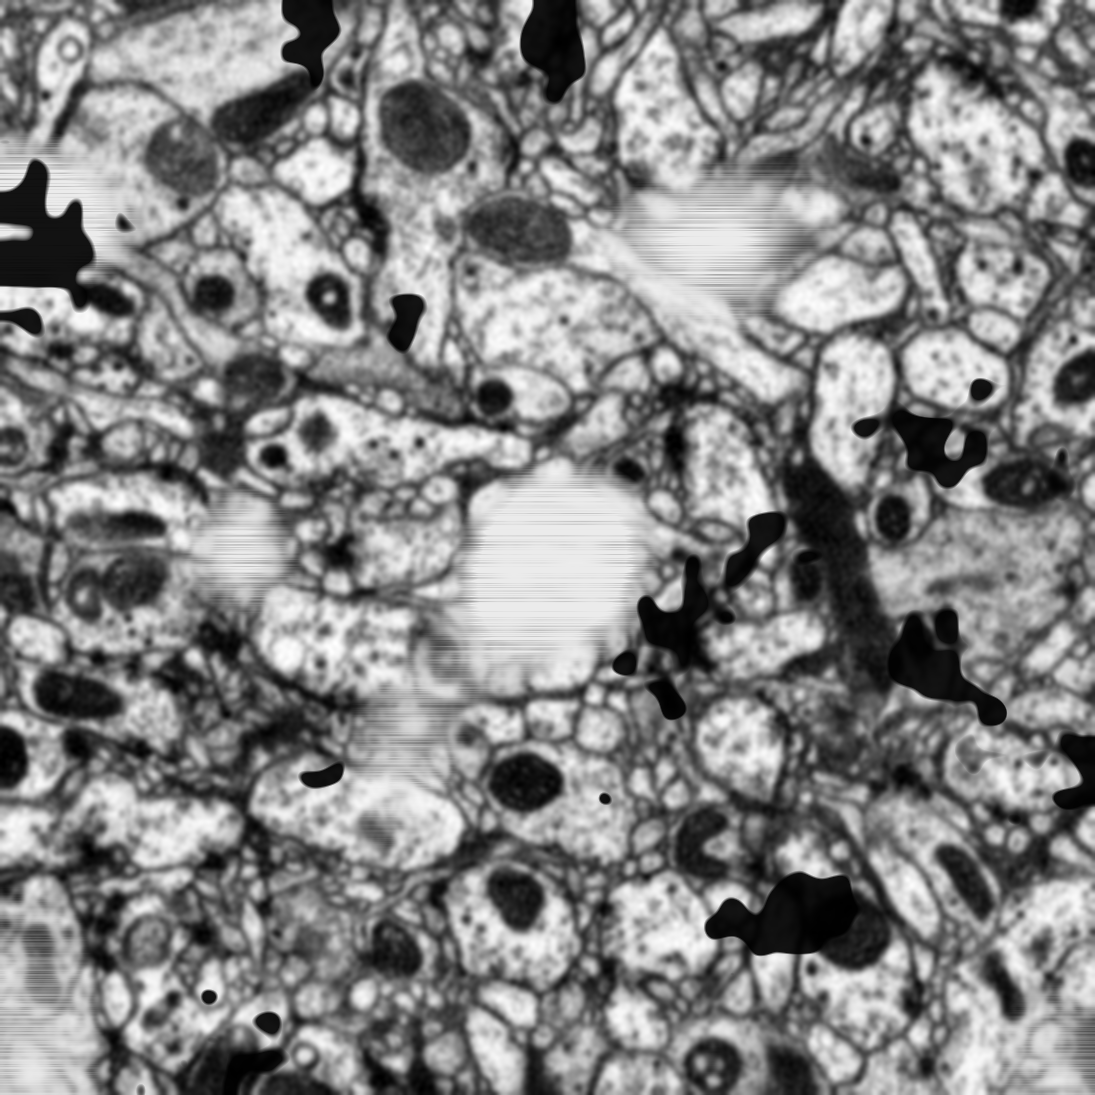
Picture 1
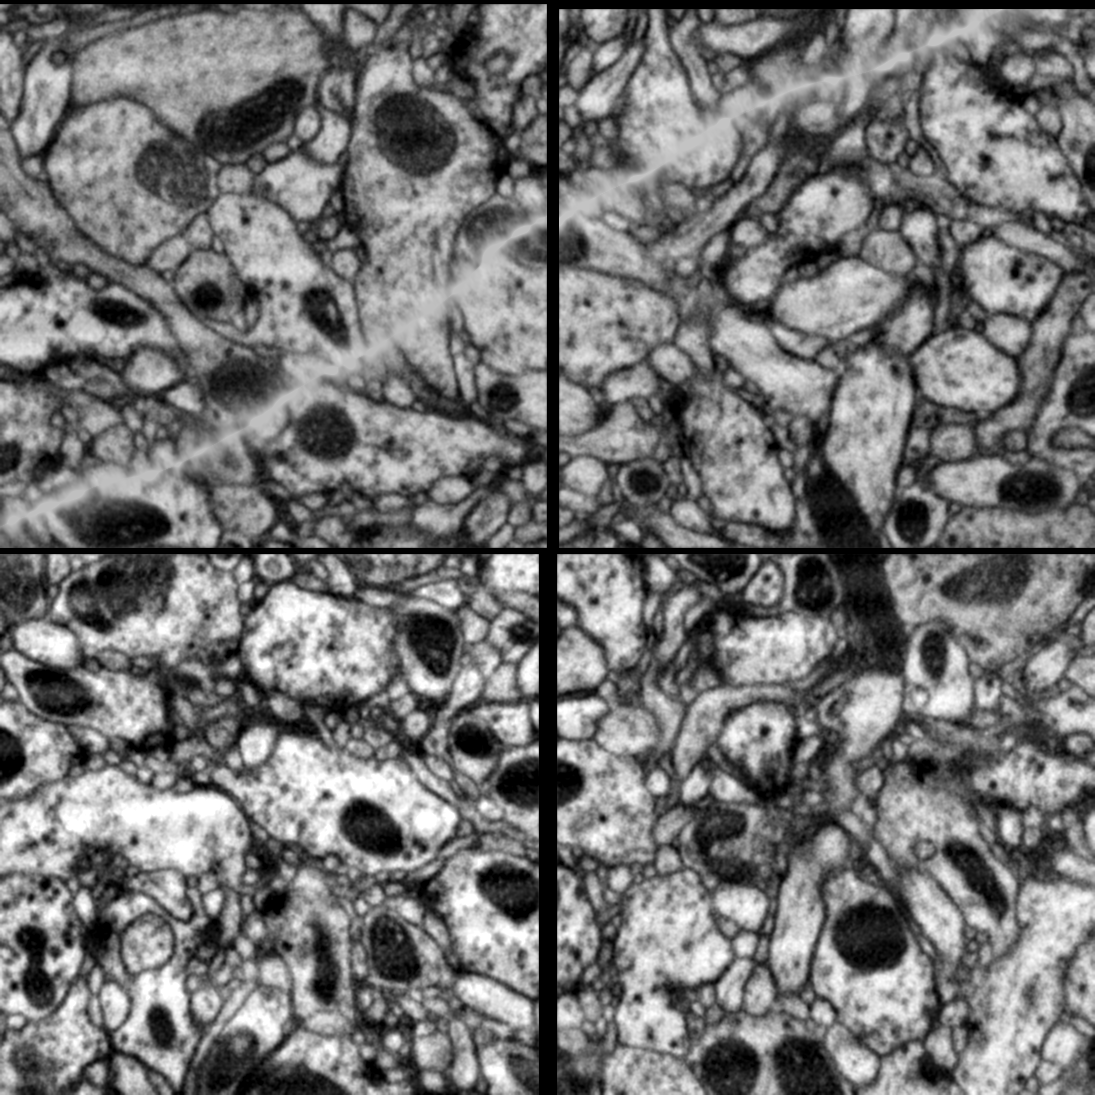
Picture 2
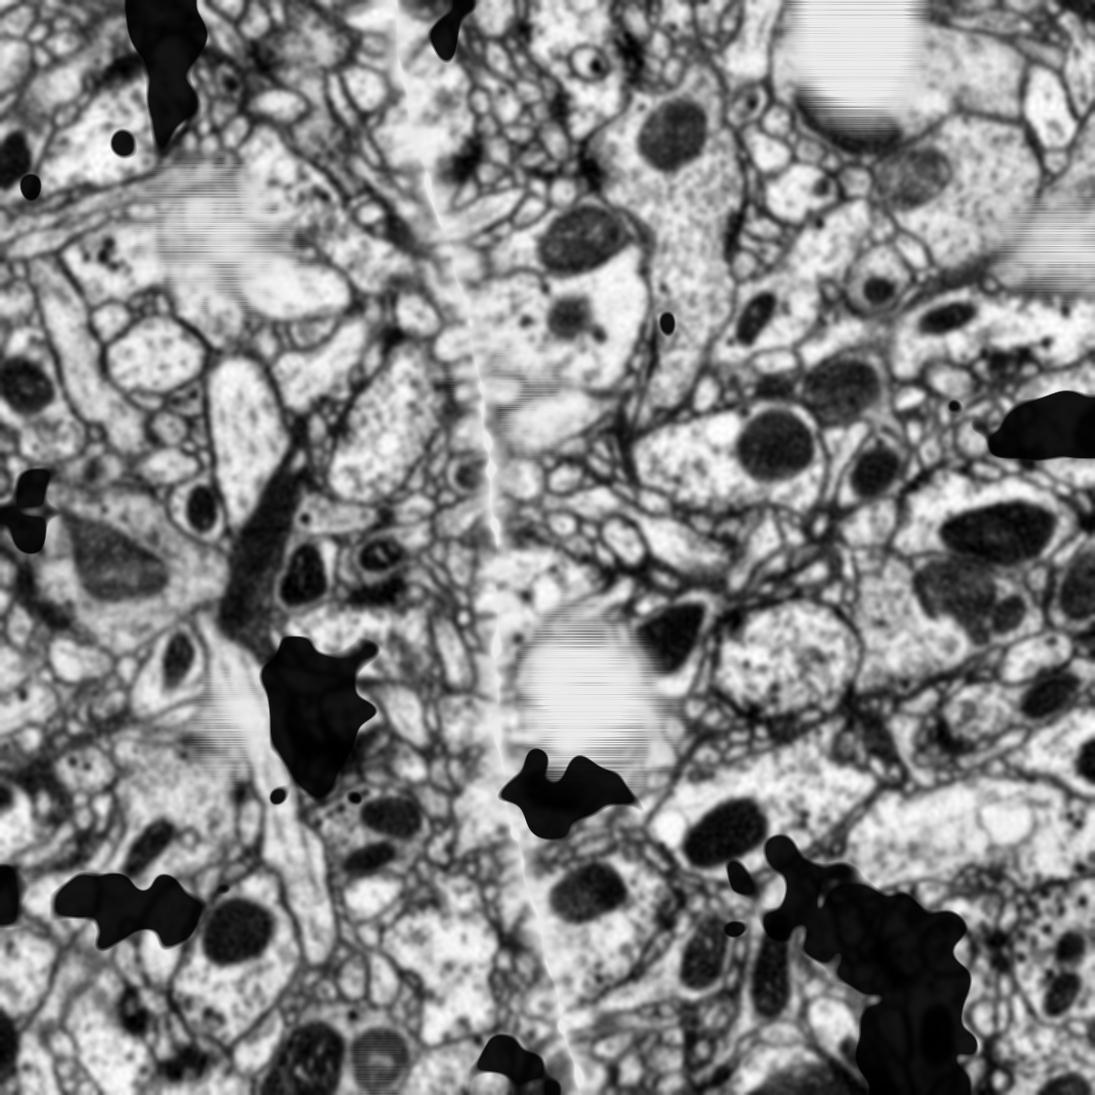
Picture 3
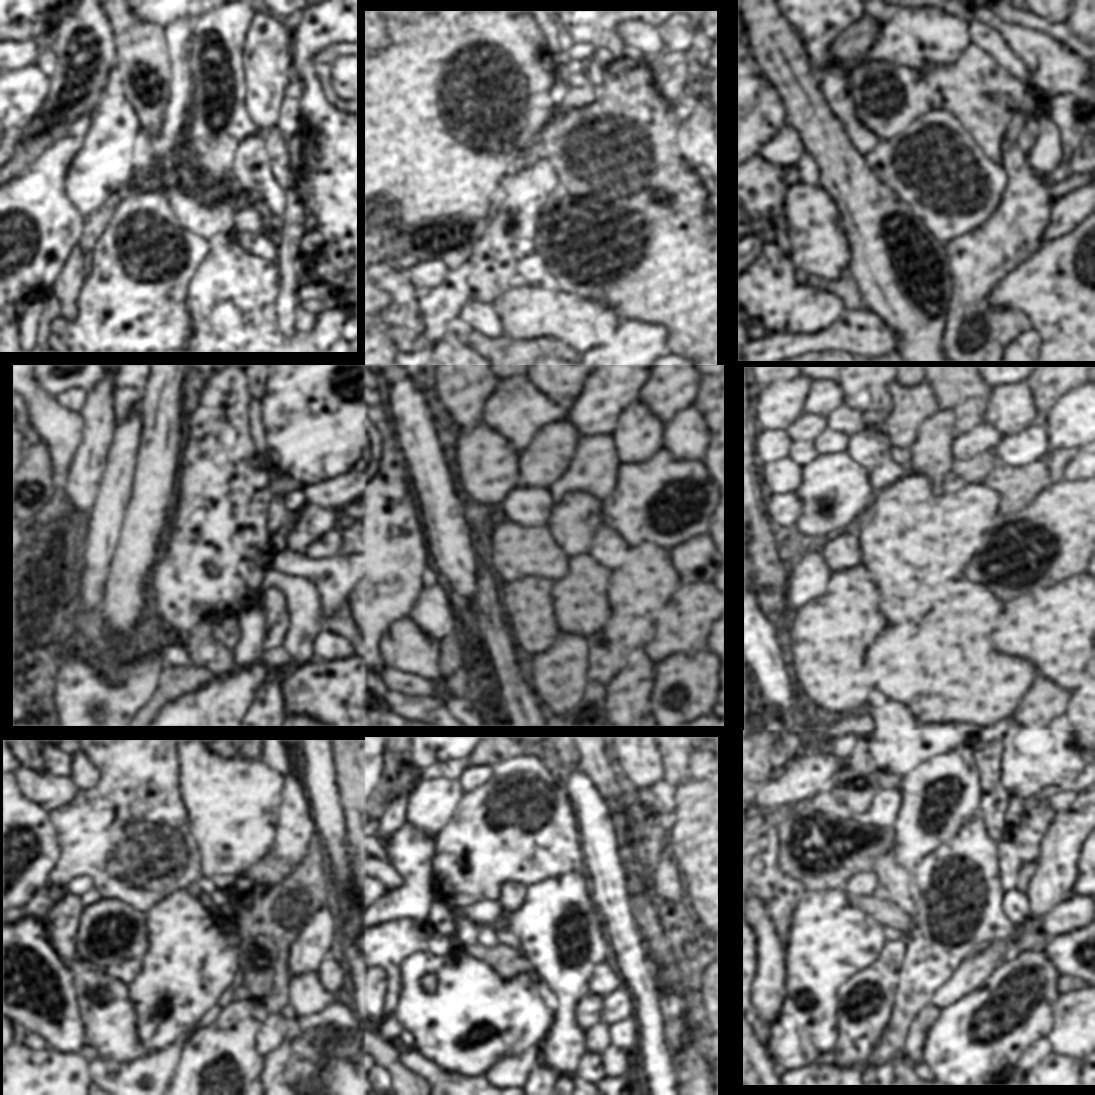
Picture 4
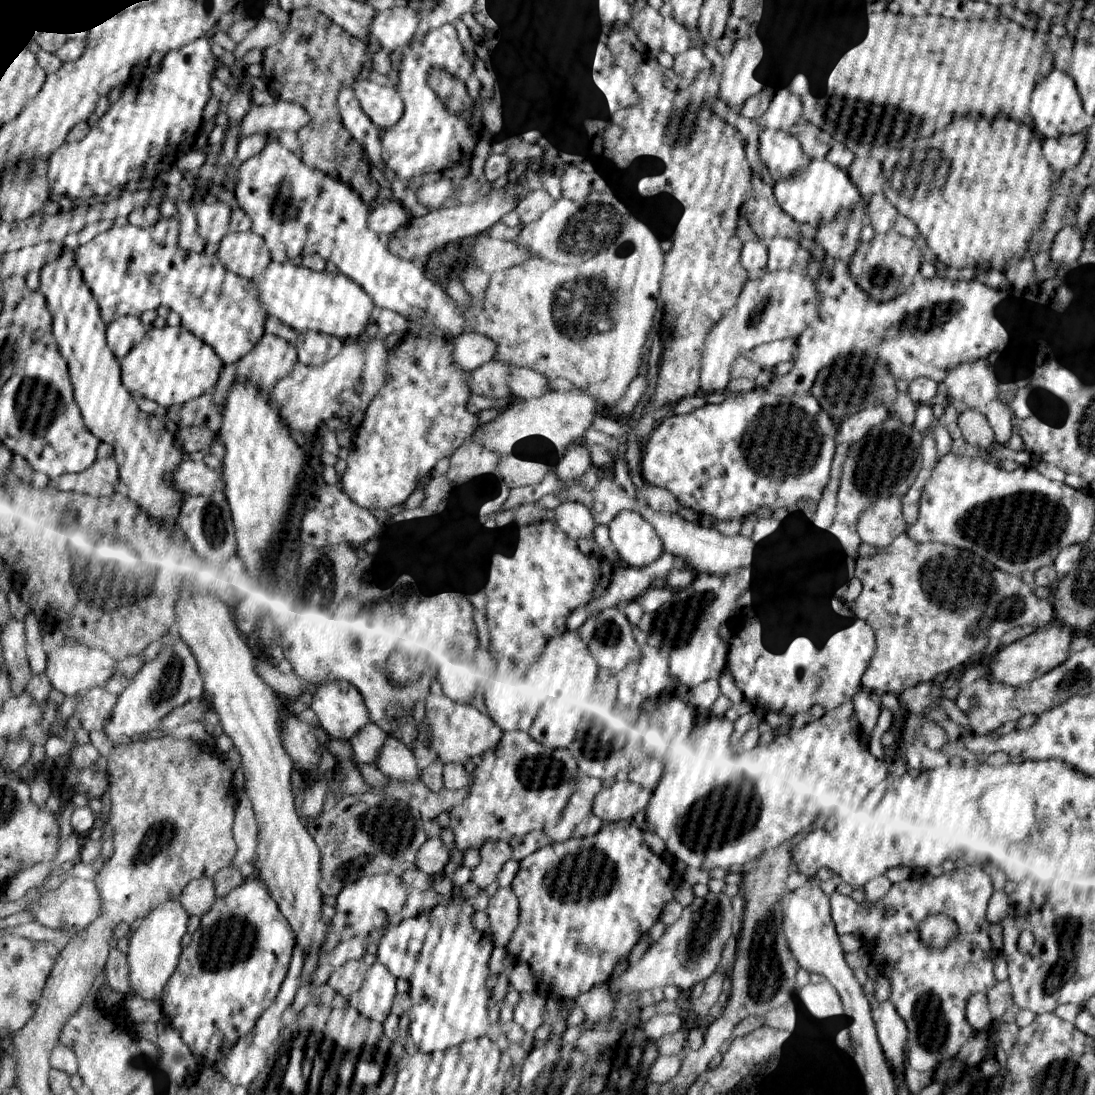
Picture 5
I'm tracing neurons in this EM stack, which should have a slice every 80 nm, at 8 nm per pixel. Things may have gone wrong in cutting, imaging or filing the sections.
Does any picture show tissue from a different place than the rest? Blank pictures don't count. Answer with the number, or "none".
4

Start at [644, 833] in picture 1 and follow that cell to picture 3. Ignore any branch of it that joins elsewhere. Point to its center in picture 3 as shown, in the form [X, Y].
[436, 805]

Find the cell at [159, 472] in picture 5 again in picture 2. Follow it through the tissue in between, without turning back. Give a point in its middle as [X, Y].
[1038, 364]

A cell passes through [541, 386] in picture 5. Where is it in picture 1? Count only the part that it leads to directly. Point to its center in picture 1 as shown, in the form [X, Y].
[631, 375]

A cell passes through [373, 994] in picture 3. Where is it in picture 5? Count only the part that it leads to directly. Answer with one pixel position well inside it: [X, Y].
[377, 991]

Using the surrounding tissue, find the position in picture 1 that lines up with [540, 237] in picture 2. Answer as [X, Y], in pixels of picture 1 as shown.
[535, 242]

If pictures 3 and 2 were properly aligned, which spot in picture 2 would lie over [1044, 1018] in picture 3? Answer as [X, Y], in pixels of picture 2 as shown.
[50, 1010]

